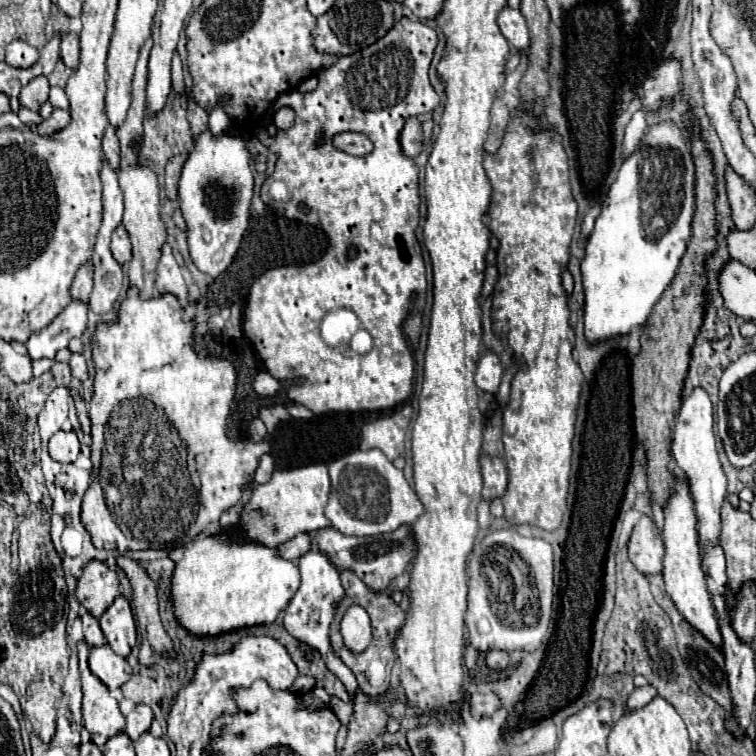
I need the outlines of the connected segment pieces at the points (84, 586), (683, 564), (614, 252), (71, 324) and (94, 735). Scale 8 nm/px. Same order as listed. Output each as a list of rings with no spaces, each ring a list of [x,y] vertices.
[[[91,560],[77,582],[77,600],[87,610],[91,610],[95,618],[101,618],[101,614],[111,606],[111,602],[117,596],[119,596],[117,572],[109,570],[105,562]]]
[[[677,478],[677,492],[669,498],[665,506],[665,526],[663,526],[663,542],[665,542],[665,558],[663,558],[663,576],[665,590],[675,602],[677,610],[685,616],[685,620],[695,626],[707,640],[719,646],[719,626],[715,626],[715,608],[711,606],[711,596],[707,594],[707,584],[701,570],[701,548],[697,538],[697,516],[695,506],[685,484],[685,478]]]
[[[673,120],[657,122],[645,132],[641,146],[621,164],[607,198],[601,204],[601,214],[587,240],[587,252],[581,262],[585,290],[585,336],[589,342],[627,334],[635,326],[643,326],[651,308],[671,284],[679,262],[687,250],[691,222],[695,210],[695,164],[681,128]]]
[[[71,302],[47,328],[33,332],[25,342],[27,356],[31,360],[53,358],[57,350],[67,348],[71,338],[79,338],[87,326],[87,306],[83,302]]]
[[[87,642],[77,644],[79,670],[83,684],[83,724],[91,734],[91,740],[101,748],[109,738],[125,730],[125,718],[119,712],[117,700],[109,694],[107,686],[95,678],[87,666],[89,646]]]

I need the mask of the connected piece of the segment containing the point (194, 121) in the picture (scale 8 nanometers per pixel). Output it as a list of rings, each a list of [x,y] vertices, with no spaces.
[[[189,100],[189,108],[187,108],[187,118],[191,122],[191,130],[195,132],[195,136],[199,136],[203,130],[207,130],[207,120],[209,120],[209,114],[197,106],[193,100]]]

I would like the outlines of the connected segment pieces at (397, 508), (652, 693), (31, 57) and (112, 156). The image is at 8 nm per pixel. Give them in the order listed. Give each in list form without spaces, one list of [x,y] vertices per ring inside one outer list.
[[[355,450],[329,464],[331,494],[325,506],[325,516],[331,526],[351,536],[373,536],[393,532],[401,524],[413,524],[421,514],[423,506],[415,490],[407,484],[401,470],[397,470],[381,450]]]
[[[653,686],[635,688],[635,690],[629,694],[629,698],[627,698],[627,702],[625,702],[625,708],[627,708],[627,712],[635,712],[635,710],[647,706],[655,696],[657,696],[657,690],[655,690]]]
[[[15,40],[7,46],[5,62],[13,68],[31,68],[37,62],[37,58],[39,58],[39,50],[23,40]]]
[[[113,126],[105,128],[105,136],[103,136],[103,154],[107,154],[107,160],[111,162],[113,168],[119,166],[119,140],[115,134]]]

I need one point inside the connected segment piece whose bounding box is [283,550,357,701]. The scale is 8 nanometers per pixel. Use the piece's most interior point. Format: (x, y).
(307, 618)

